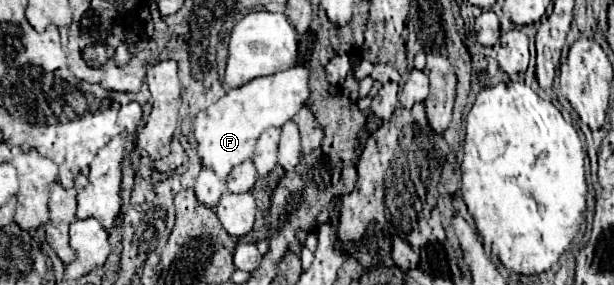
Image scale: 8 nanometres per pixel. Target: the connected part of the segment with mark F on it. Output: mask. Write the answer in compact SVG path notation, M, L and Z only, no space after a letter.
M296 64L278 74L254 78L252 82L230 90L224 98L214 102L214 106L198 112L194 120L194 138L202 168L214 170L218 178L226 182L234 166L252 158L254 144L266 128L284 126L306 104L310 94L308 78L310 70L304 64Z

